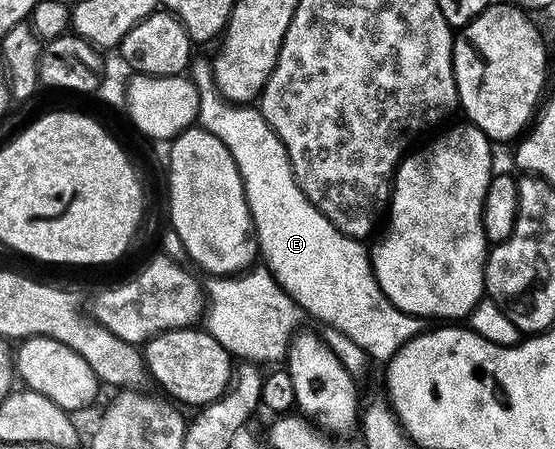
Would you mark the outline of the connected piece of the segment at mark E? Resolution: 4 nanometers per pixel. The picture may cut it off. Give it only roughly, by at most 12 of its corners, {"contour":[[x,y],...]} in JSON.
{"contour":[[200,90],[265,266],[309,318],[390,364],[423,320],[292,173],[261,110]]}

